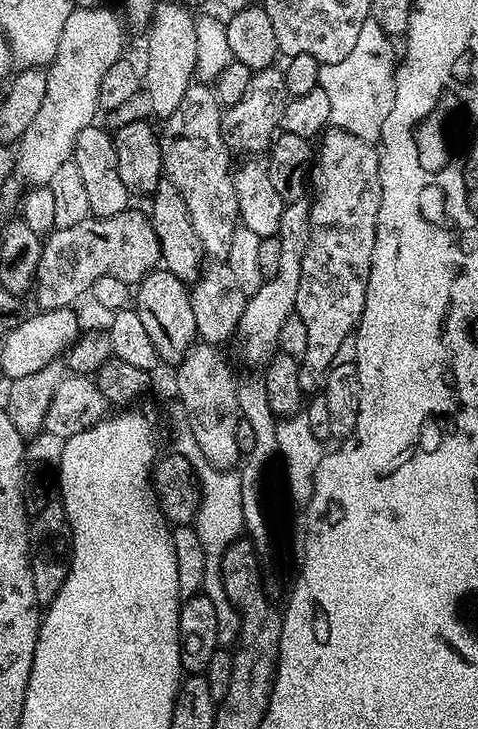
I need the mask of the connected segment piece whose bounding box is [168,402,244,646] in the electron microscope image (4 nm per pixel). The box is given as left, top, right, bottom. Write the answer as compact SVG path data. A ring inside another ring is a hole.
M172 402L168 408L168 416L172 419L172 445L171 451L182 454L186 462L196 475L196 481L200 483L200 505L194 521L196 528L196 540L204 551L204 588L203 595L214 602L214 611L218 614L218 642L221 646L235 645L240 638L240 613L230 602L230 598L224 589L224 580L220 576L220 560L226 554L226 550L235 540L241 539L244 532L244 515L242 514L242 490L239 479L234 478L232 472L222 472L210 466L202 455L202 449L194 439L194 430L190 430L187 410L178 402Z

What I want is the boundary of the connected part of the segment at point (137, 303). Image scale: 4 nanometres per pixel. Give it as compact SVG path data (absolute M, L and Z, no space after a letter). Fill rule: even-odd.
M153 270L135 289L134 307L138 318L142 318L144 329L149 332L154 350L158 350L161 361L165 365L178 366L198 340L194 326L194 306L190 306L189 285L174 278L174 274Z

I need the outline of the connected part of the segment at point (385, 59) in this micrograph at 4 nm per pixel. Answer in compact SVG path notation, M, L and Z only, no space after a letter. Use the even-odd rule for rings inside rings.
M370 18L358 33L354 50L350 50L342 62L320 65L319 88L326 90L330 101L328 123L331 127L346 130L354 134L354 138L362 138L373 145L379 141L386 114L390 114L390 106L394 106L398 48L392 44L395 44L393 37Z

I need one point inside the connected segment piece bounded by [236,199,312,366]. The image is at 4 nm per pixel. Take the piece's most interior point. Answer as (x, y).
(266, 312)

